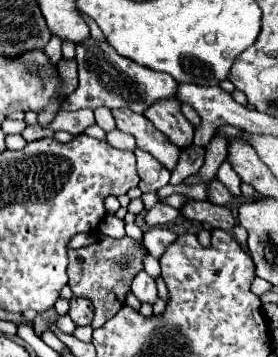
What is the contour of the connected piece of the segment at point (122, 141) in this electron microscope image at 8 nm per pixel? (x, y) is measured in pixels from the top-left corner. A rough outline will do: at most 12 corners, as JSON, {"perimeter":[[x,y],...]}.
{"perimeter":[[110,131],[106,141],[116,149],[134,151],[134,137]]}

